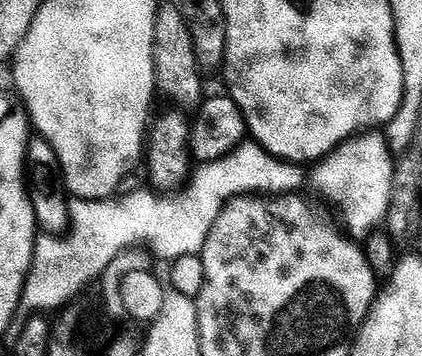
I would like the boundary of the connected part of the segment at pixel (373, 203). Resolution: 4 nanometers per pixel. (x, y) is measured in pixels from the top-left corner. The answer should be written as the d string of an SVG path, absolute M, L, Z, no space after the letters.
M367 131L352 137L350 141L342 142L326 160L314 166L316 187L329 200L335 201L344 223L347 224L346 232L352 238L366 239L386 218L396 162L384 134Z

